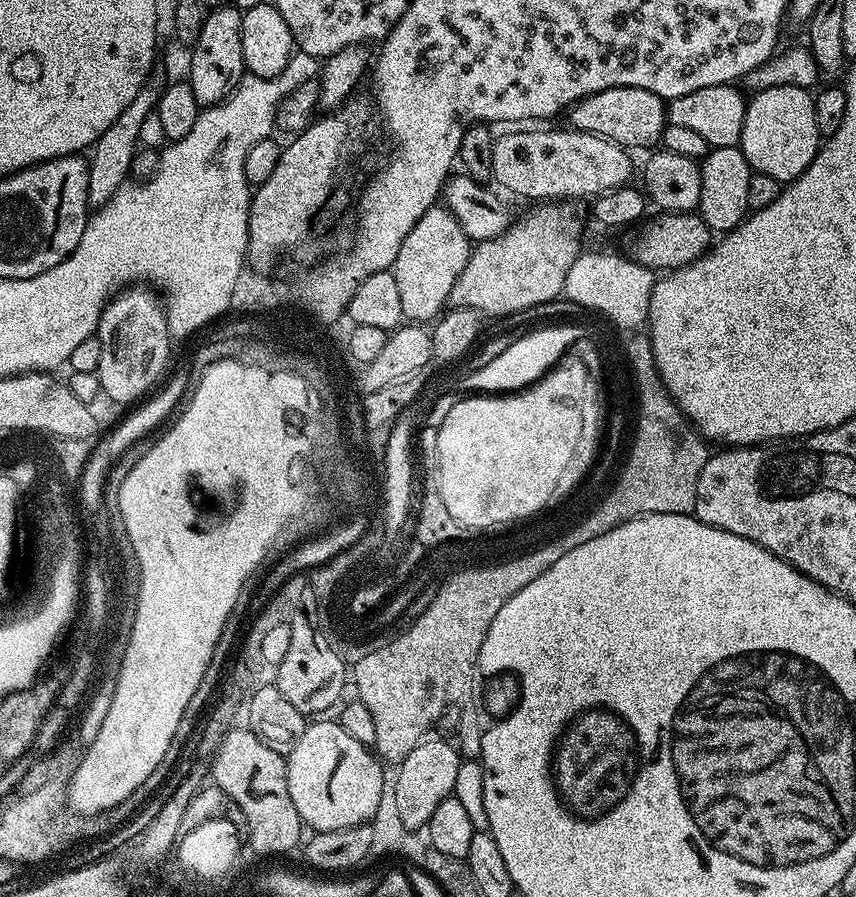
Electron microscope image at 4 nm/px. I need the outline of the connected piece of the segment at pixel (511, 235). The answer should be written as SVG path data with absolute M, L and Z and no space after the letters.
M568 202L537 203L529 207L528 216L513 219L500 236L479 241L468 253L466 266L448 295L448 304L473 308L485 317L512 316L560 296L566 276L582 252L580 220L572 207Z

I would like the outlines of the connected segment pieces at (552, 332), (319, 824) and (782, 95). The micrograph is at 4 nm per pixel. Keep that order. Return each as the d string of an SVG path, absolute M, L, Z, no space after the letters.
M572 324L536 328L509 342L498 358L490 358L490 362L476 366L476 369L473 367L465 378L465 390L469 394L511 394L529 388L561 363L568 355L568 347L581 336L581 330Z
M320 718L315 722L317 724L309 723L305 727L302 738L298 738L298 746L294 746L292 752L287 753L286 759L288 761L288 789L290 790L290 798L294 802L294 806L298 810L301 821L305 825L309 824L309 829L312 832L325 832L326 830L342 830L343 828L349 828L355 824L367 824L373 818L372 815L380 808L380 803L385 803L386 800L386 788L384 792L384 772L380 767L382 767L381 761L377 759L375 755L370 751L369 745L358 742L358 738L350 738L350 734L346 734L346 730L342 730L342 726L335 719L324 720L328 718Z
M770 86L748 100L742 122L739 149L746 162L758 174L770 174L781 182L798 179L814 162L822 138L814 123L813 93L798 86Z

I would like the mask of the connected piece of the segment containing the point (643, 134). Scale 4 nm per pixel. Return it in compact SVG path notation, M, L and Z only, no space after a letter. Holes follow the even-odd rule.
M622 86L590 94L567 109L566 117L577 132L589 132L612 140L625 150L648 148L661 143L666 127L666 101L650 90L634 86ZM651 144L656 144L652 145Z

